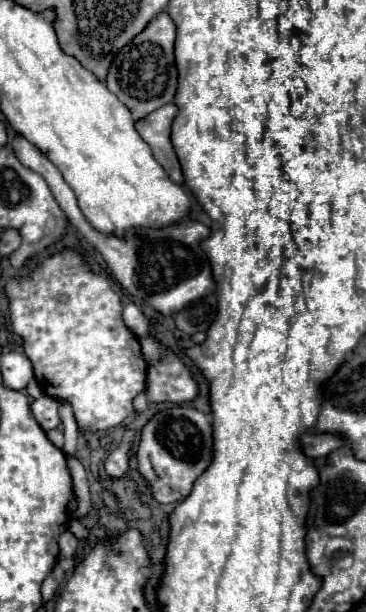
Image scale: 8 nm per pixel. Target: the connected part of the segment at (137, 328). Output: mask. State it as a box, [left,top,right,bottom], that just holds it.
[123,303,151,339]

